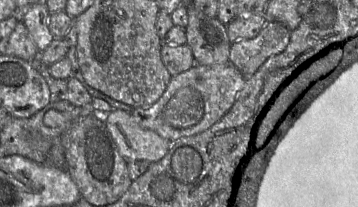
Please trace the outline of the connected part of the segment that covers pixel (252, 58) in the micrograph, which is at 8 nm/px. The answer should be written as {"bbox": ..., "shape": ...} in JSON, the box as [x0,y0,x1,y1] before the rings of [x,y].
{"bbox":[229,20,291,78],"shape":[[[268,20],[257,36],[251,39],[242,39],[231,44],[229,63],[234,65],[246,78],[253,75],[263,63],[275,54],[282,52],[289,43],[291,30],[284,24]]]}

